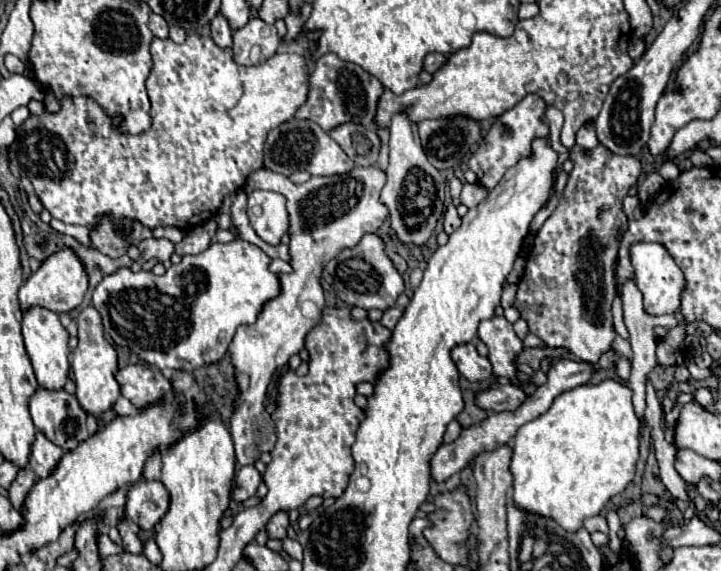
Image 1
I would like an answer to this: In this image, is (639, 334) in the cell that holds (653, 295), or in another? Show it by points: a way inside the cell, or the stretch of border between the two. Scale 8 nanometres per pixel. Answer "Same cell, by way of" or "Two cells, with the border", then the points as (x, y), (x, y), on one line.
Two cells, with the border (635, 280), (638, 289), (640, 289), (640, 291), (642, 292), (643, 306), (646, 310), (646, 313), (649, 313), (653, 316), (675, 314)

